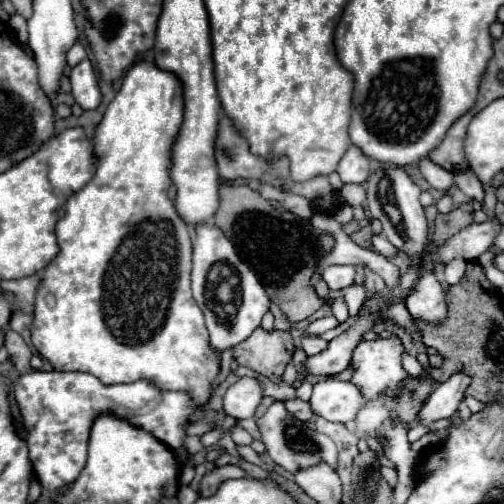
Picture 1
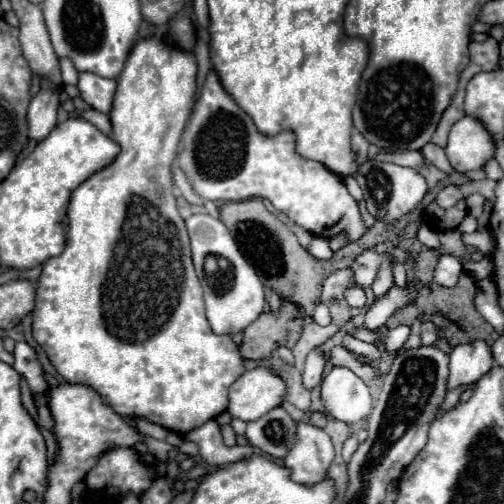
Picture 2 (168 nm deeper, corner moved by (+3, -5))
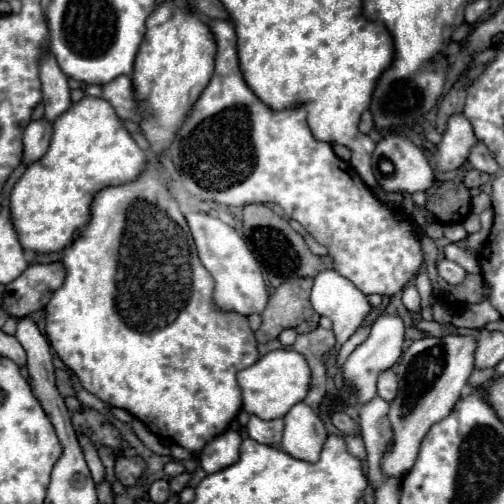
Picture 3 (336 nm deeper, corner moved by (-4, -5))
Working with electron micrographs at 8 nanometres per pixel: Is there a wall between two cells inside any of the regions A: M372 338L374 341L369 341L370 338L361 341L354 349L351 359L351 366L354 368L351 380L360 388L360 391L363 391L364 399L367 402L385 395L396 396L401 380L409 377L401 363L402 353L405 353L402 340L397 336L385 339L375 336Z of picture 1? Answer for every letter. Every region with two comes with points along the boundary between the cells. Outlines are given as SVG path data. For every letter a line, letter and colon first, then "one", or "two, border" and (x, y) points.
A: one

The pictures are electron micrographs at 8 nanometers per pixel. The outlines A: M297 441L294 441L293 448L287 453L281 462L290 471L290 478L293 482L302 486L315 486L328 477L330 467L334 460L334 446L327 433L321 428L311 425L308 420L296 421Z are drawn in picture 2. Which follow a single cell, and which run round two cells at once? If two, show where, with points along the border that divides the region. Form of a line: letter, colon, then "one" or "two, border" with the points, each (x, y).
A: one

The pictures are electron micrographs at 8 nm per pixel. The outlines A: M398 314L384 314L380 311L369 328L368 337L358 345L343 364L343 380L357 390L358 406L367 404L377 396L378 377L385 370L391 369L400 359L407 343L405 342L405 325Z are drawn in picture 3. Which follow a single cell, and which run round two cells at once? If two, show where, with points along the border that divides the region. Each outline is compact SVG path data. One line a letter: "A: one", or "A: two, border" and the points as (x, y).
A: one

